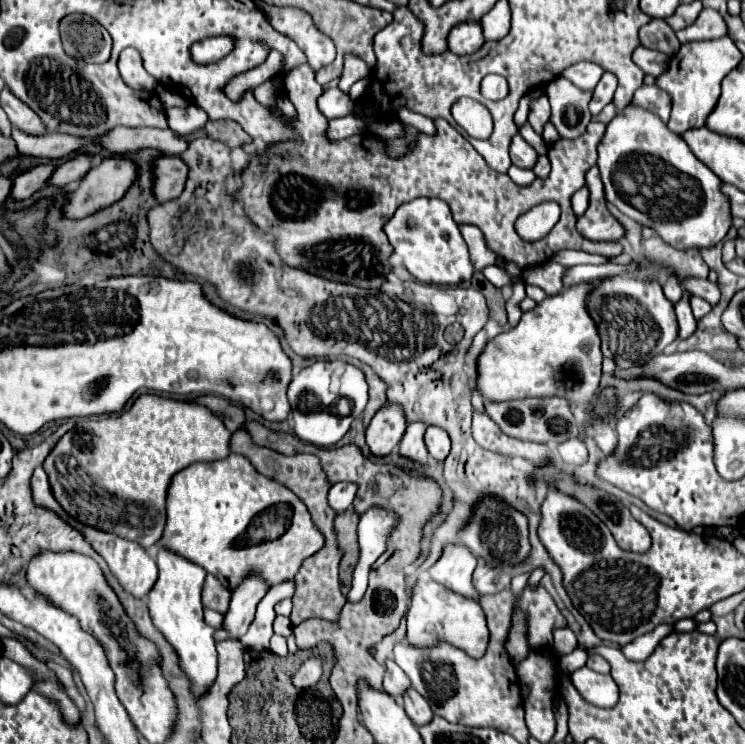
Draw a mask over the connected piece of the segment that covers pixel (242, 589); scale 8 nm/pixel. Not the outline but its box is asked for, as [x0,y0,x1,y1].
[223,572,267,638]

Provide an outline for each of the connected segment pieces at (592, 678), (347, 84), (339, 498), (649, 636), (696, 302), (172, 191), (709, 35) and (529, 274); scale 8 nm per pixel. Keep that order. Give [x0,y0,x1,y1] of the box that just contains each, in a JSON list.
[[569,668,619,708],[339,54,369,92],[329,482,357,512],[623,624,673,660],[689,296,711,320],[155,156,189,202],[677,8,727,44],[523,261,567,296]]

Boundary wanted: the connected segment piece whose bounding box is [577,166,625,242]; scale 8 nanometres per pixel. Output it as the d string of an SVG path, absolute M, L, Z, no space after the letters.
M597 166L587 172L587 186L591 190L591 200L587 212L577 218L579 234L593 242L619 242L625 238L625 228L607 210L605 190Z

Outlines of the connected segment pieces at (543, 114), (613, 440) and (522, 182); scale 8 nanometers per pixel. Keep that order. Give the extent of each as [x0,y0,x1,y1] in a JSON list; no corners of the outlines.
[[529,96,549,134],[589,422,617,456],[507,166,537,186]]

